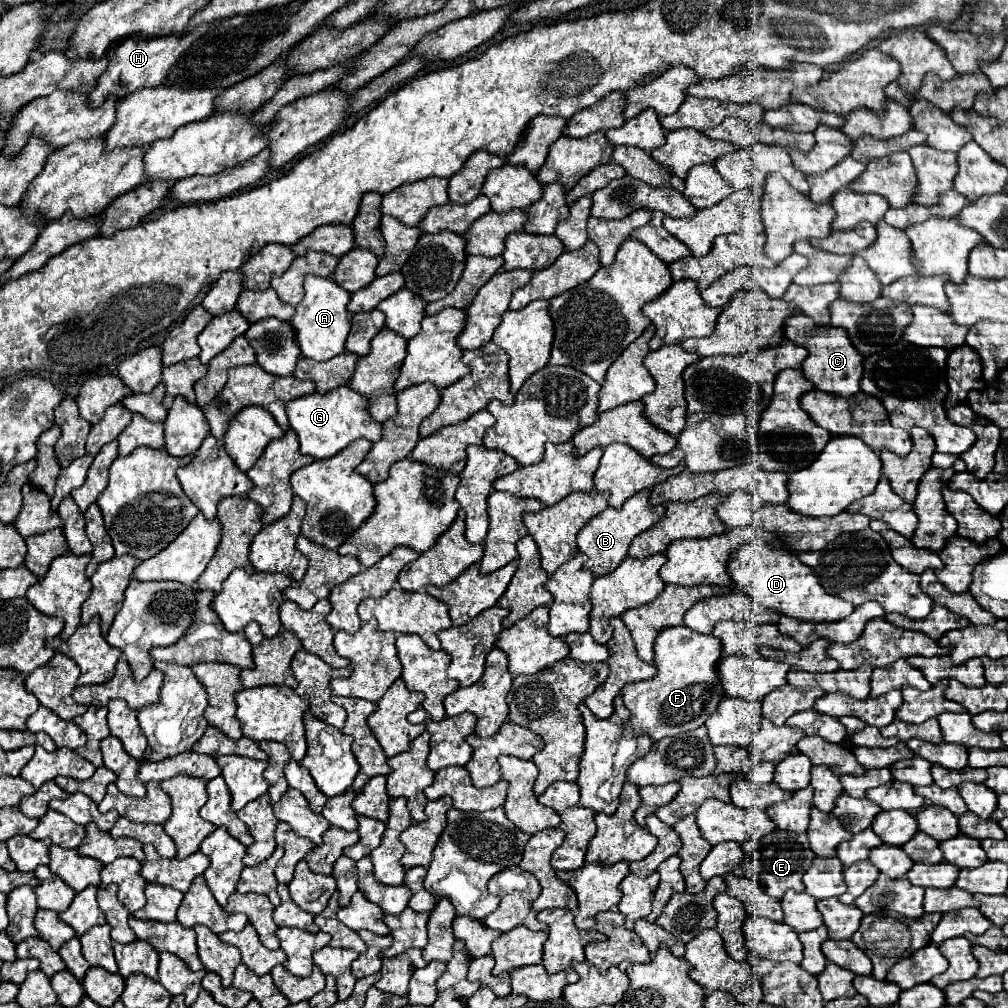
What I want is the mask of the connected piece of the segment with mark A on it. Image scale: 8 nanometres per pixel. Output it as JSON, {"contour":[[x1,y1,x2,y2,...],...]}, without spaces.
{"contour":[[314,274,306,276,304,290,304,300,296,306,296,314,292,318,302,356,312,360,330,360,346,350,344,344,350,332,350,312,346,306,350,302,350,292,340,288,332,278,318,278]]}

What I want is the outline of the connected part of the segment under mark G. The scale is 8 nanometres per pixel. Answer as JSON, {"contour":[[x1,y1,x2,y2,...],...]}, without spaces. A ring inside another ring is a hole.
{"contour":[[340,386,326,394,314,392,296,398,286,404,286,412,290,428,298,434,300,452,310,454,314,458,330,458,358,438,376,442,382,436,382,424,372,420,372,416,368,414,368,406,370,402,362,394,354,392,350,386]]}

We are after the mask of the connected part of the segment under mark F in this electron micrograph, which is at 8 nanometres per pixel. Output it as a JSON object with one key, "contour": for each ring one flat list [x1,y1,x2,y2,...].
{"contour":[[674,626,674,628,664,628,656,642,654,642,654,666,656,666,656,676,646,680,646,682,632,682,622,688,622,698,626,708,630,710,630,722,634,724,636,736,646,734,652,740,660,740,664,736,678,736,682,732,696,730,702,726,718,708,720,700,724,698,722,684,716,674,718,660,722,658,722,644,718,638,712,634,698,634,686,626]]}

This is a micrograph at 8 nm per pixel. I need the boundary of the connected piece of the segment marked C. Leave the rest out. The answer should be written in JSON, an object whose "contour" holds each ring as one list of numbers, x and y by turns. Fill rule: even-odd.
{"contour":[[796,314,790,316,790,320,786,320,786,338,798,346,804,346,810,352,808,358,804,360,802,372,818,390,844,398,860,392,864,356,854,348,854,344,850,344,850,338,846,336,844,328,820,326,814,320,810,320,810,316]]}

